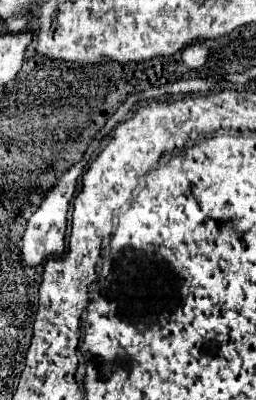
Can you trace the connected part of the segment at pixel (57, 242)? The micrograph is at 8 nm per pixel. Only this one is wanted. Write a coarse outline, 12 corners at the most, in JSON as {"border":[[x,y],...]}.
{"border":[[71,167],[43,199],[21,241],[31,267],[65,251],[67,209],[77,177]]}

